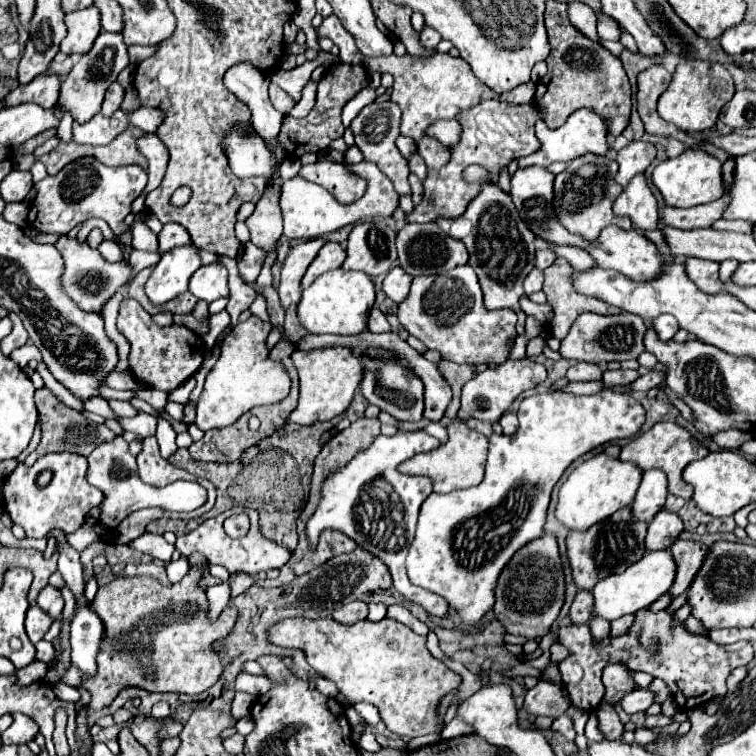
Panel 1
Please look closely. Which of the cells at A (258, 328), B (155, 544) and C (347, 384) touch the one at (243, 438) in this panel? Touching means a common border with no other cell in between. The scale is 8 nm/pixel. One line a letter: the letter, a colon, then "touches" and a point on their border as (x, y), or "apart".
A: touches (261, 405)
B: apart
C: touches (298, 380)

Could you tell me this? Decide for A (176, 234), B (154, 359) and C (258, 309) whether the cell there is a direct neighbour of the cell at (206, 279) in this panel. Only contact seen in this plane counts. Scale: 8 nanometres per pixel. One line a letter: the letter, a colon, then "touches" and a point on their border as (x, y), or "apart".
A: apart
B: apart
C: apart

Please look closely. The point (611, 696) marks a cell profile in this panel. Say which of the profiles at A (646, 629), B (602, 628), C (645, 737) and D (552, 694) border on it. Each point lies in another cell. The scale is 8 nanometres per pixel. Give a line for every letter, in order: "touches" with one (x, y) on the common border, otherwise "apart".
A: touches (602, 672)
B: apart
C: apart
D: apart

